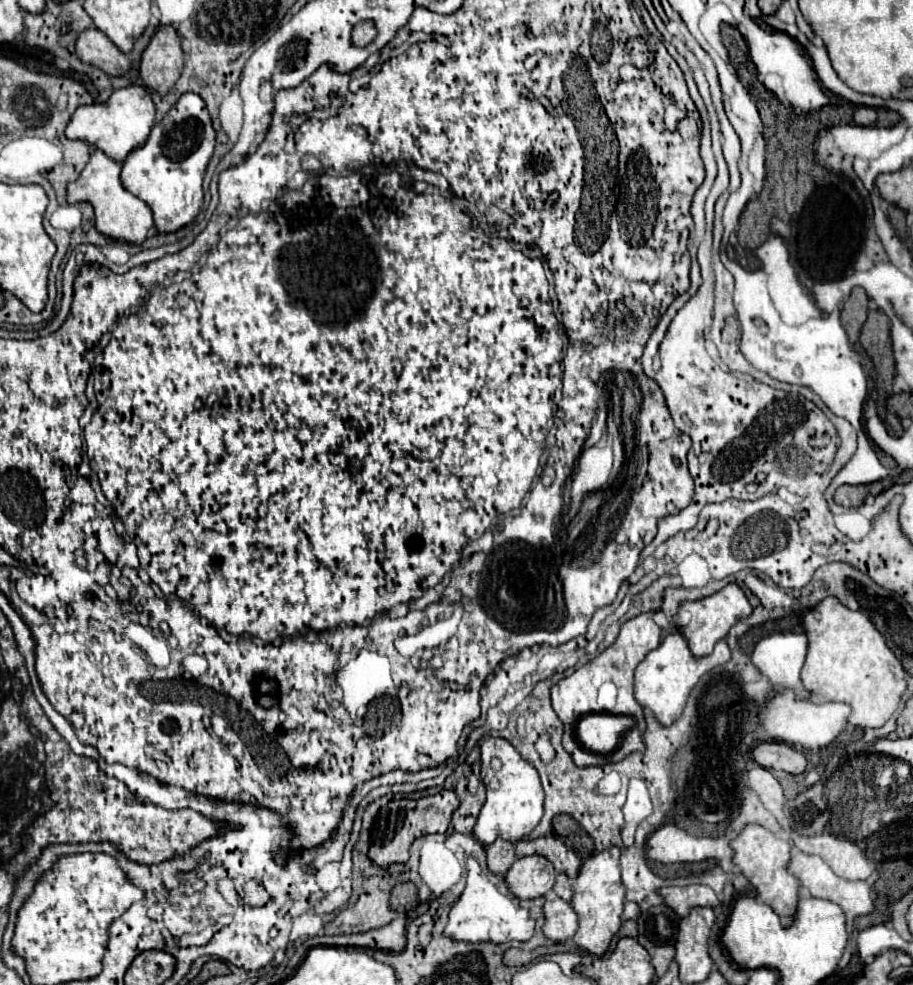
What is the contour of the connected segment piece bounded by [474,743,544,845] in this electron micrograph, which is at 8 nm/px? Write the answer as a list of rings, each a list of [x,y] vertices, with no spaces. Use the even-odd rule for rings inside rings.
[[[508,743],[508,747],[504,747],[508,753],[508,785],[500,783],[498,789],[500,791],[508,791],[508,795],[502,795],[500,799],[494,795],[494,789],[490,789],[490,797],[486,799],[478,821],[474,825],[474,837],[478,843],[482,845],[492,845],[496,837],[502,837],[504,841],[520,841],[526,835],[530,835],[530,831],[538,825],[538,821],[542,819],[542,803],[544,803],[544,791],[540,785],[540,777],[538,771],[526,763],[520,755],[516,755],[516,749]]]

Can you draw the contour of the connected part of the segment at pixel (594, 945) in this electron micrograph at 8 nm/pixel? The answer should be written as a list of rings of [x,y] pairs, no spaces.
[[[608,849],[592,855],[580,867],[580,873],[574,879],[572,891],[574,891],[574,897],[572,897],[570,905],[578,915],[578,931],[574,935],[574,943],[584,951],[602,957],[608,951],[612,937],[618,933],[618,929],[622,925],[620,915],[622,915],[622,907],[624,907],[626,889],[620,881],[620,865],[618,865],[618,857],[616,857],[616,849],[614,849],[614,855]]]

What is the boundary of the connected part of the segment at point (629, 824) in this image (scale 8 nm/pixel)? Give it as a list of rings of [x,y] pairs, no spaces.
[[[630,779],[628,799],[622,807],[622,813],[624,813],[624,843],[630,847],[630,843],[634,843],[636,827],[652,813],[648,787],[642,779]]]

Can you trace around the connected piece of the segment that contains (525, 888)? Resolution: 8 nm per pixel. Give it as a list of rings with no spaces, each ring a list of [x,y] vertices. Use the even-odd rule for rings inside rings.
[[[530,855],[516,859],[514,865],[504,875],[508,889],[518,899],[544,897],[554,887],[554,867],[540,855]]]

